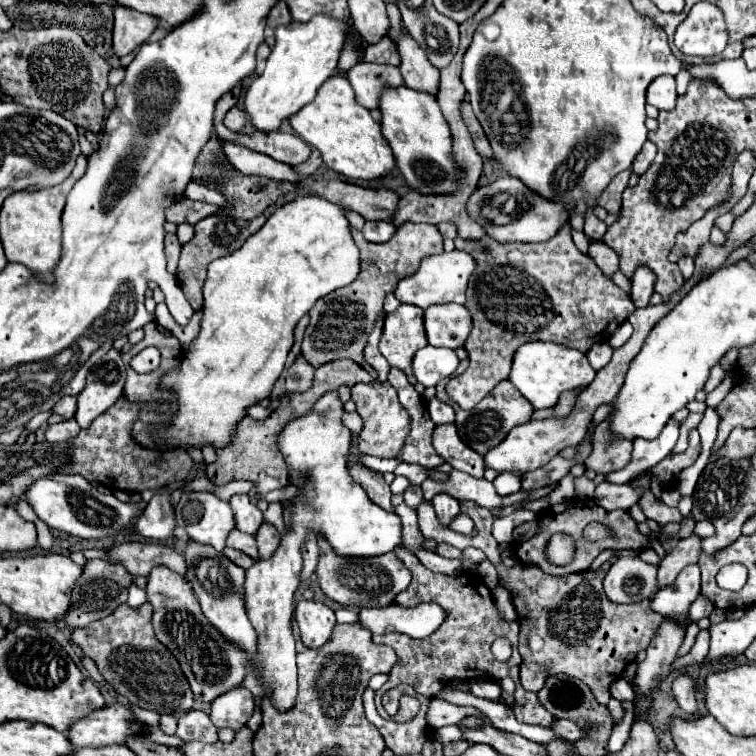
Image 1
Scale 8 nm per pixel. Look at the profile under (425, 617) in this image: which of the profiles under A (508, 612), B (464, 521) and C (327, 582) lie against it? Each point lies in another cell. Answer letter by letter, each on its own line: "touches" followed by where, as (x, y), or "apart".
A: apart
B: apart
C: touches (375, 606)

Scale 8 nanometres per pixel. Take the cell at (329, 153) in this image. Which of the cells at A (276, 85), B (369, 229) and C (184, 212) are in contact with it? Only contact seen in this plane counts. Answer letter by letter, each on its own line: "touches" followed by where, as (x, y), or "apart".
A: touches (314, 96)
B: apart
C: apart

